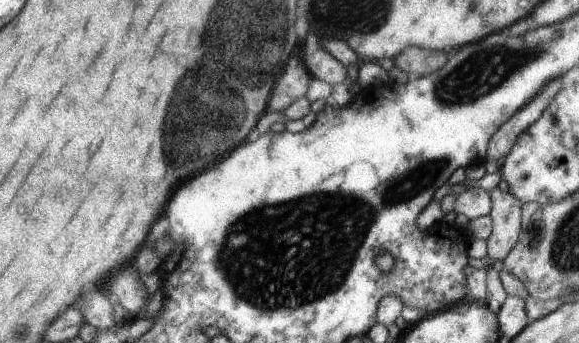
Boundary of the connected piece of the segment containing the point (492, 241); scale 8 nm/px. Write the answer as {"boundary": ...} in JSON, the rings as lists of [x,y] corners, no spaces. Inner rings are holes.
{"boundary":[[[499,186],[494,187],[488,191],[491,201],[492,210],[488,213],[492,219],[492,232],[486,239],[487,253],[493,261],[501,261],[505,259],[511,251],[513,251],[515,244],[518,243],[519,236],[522,233],[522,201],[519,201],[514,194],[502,191]]]}

